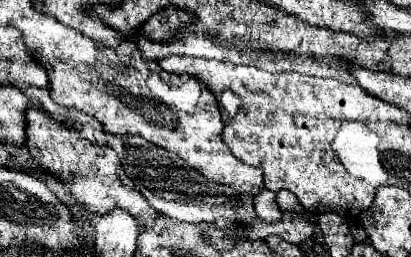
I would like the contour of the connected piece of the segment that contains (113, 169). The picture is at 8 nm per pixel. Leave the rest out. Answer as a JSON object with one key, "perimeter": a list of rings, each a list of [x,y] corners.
{"perimeter":[[[29,107],[25,111],[25,119],[27,119],[25,143],[27,143],[33,159],[41,167],[45,167],[49,173],[53,173],[57,179],[61,179],[61,183],[69,189],[69,193],[75,195],[75,199],[87,211],[105,215],[115,205],[119,205],[121,209],[131,211],[131,215],[137,217],[141,221],[141,225],[145,225],[145,227],[153,225],[155,217],[159,217],[157,211],[153,207],[149,207],[149,203],[145,201],[145,197],[137,189],[125,189],[123,187],[123,182],[129,187],[136,187],[136,185],[123,171],[121,161],[111,147],[97,147],[97,145],[89,143],[75,129],[67,129],[67,125],[51,119],[51,115],[43,113],[37,107]]]}

